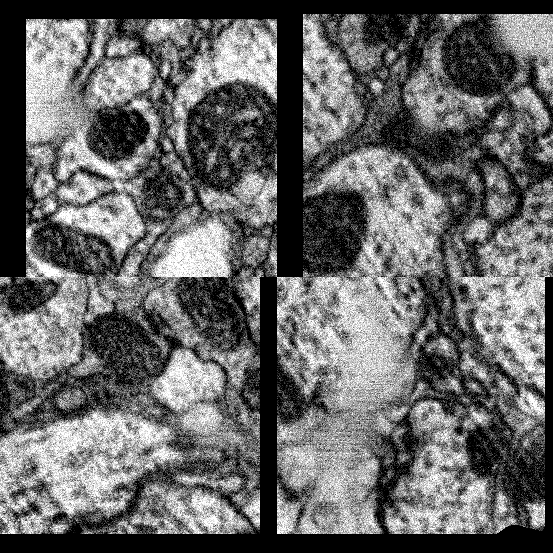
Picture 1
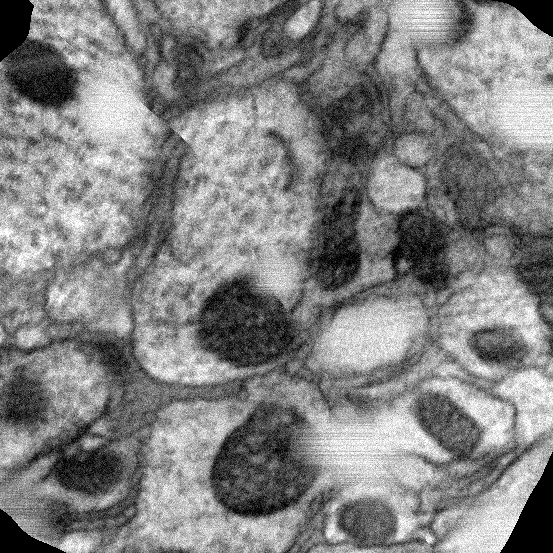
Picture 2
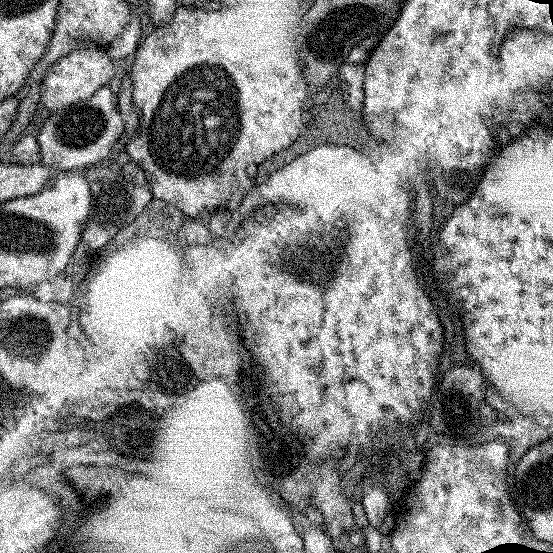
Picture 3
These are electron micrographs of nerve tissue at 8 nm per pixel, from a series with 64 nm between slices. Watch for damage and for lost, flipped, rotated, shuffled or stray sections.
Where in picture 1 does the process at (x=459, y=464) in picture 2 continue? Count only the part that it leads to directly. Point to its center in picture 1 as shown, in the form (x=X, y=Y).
(x=45, y=207)

